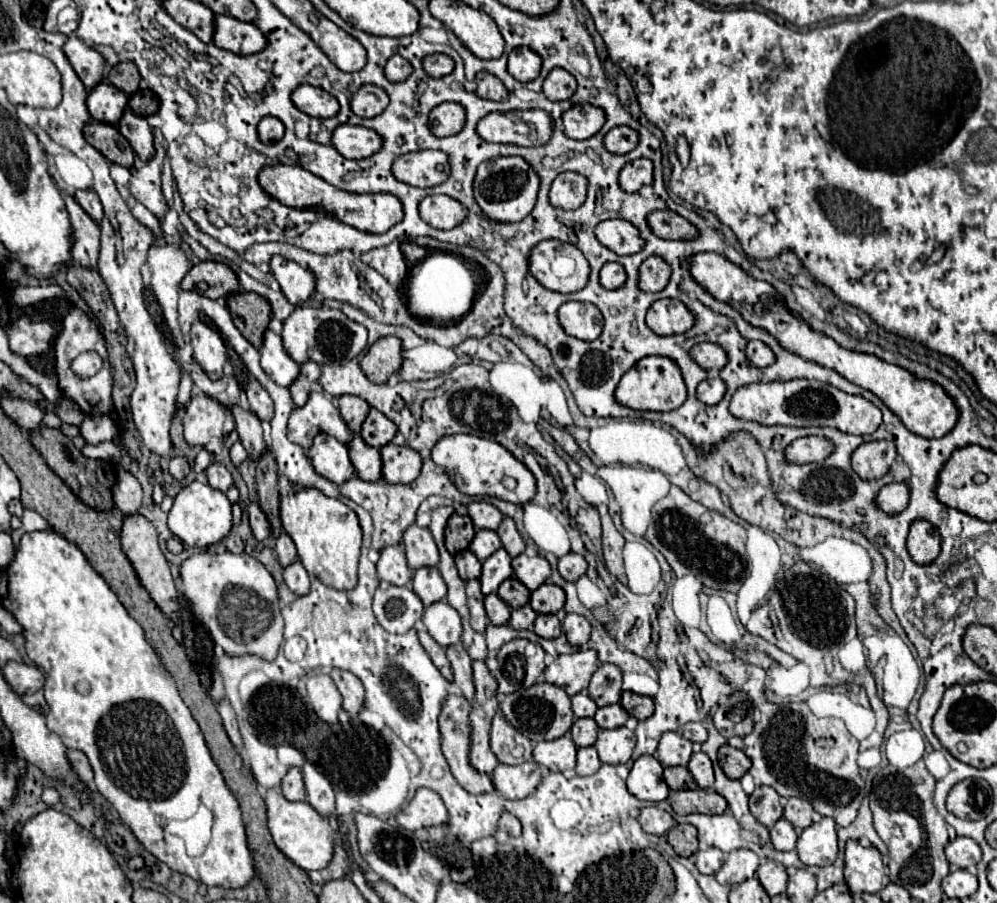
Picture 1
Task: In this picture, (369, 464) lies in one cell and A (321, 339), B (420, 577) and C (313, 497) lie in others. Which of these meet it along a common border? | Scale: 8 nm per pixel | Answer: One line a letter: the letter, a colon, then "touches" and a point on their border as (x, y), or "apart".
A: apart
B: apart
C: apart

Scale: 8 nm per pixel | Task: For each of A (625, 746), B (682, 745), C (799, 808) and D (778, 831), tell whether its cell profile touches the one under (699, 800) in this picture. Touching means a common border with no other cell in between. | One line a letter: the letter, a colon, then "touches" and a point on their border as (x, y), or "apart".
A: apart
B: apart
C: apart
D: apart

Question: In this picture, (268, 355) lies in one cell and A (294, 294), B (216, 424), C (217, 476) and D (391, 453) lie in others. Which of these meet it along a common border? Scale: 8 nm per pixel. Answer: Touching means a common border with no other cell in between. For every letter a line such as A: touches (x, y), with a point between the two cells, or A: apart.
A: apart
B: apart
C: apart
D: apart

